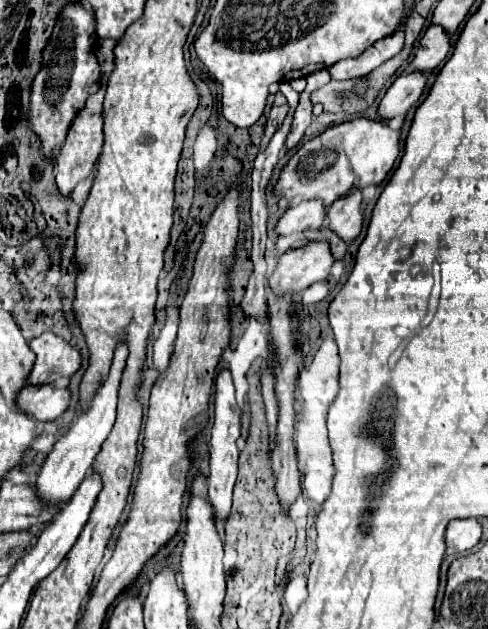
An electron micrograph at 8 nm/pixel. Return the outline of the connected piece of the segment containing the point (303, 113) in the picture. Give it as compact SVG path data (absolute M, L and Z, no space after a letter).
M304 91L304 93L300 95L300 103L298 103L298 107L296 107L296 111L294 111L292 129L290 129L288 137L286 137L286 149L288 149L288 151L294 149L294 147L300 143L300 139L304 137L304 131L306 131L306 127L310 125L310 121L312 121L312 103L310 103L310 99L308 99L308 91Z

